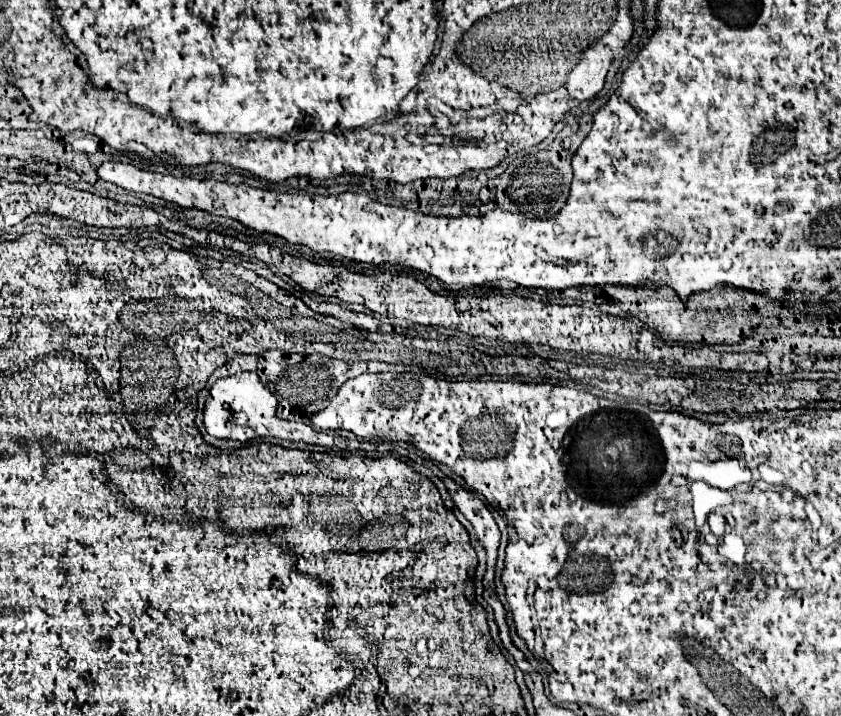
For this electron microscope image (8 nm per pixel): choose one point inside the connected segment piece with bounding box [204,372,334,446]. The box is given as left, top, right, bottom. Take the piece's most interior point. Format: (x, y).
(238, 407)

